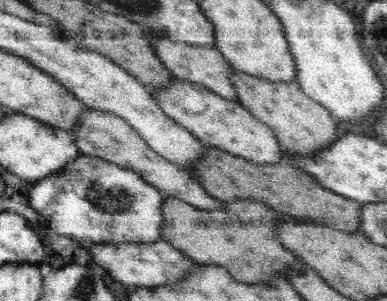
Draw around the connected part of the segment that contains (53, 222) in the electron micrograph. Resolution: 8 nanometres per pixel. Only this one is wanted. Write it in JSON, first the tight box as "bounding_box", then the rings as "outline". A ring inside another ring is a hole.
{"bounding_box":[29,154,164,244],"outline":[[[79,154],[60,172],[34,181],[29,204],[44,216],[52,230],[92,244],[150,244],[162,239],[164,194],[137,172],[98,157]]]}

